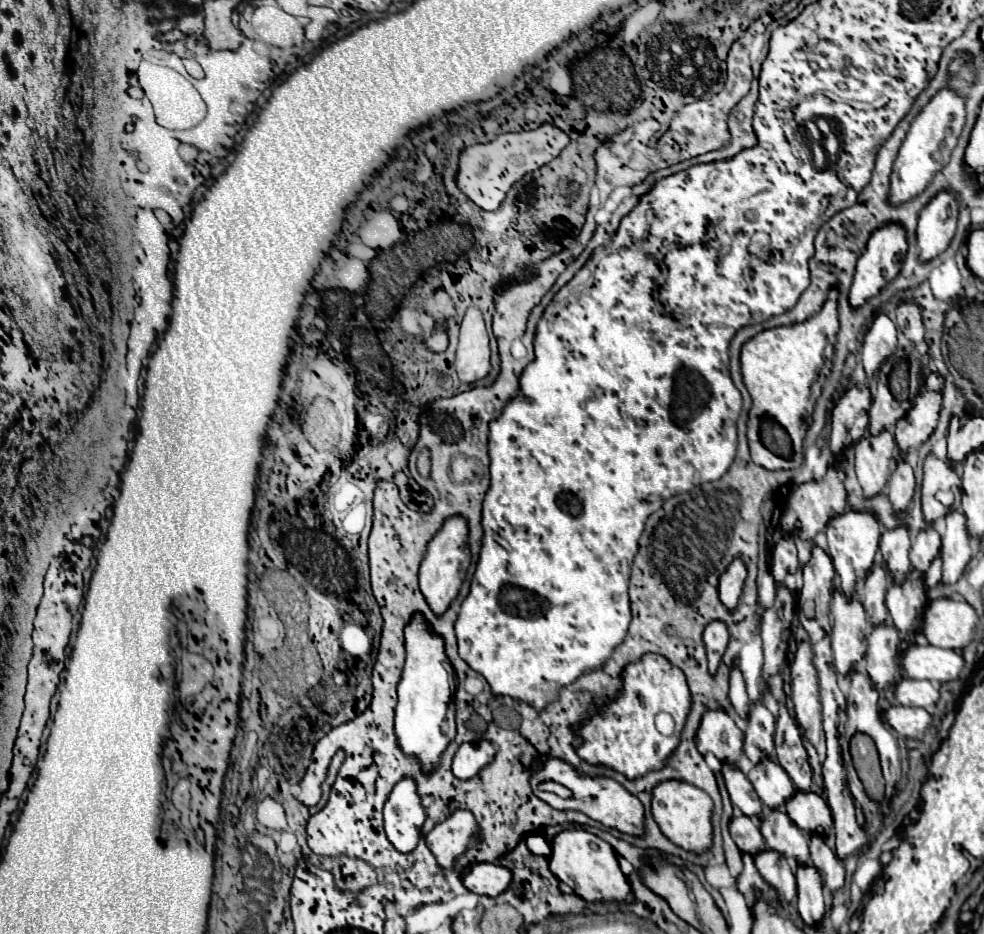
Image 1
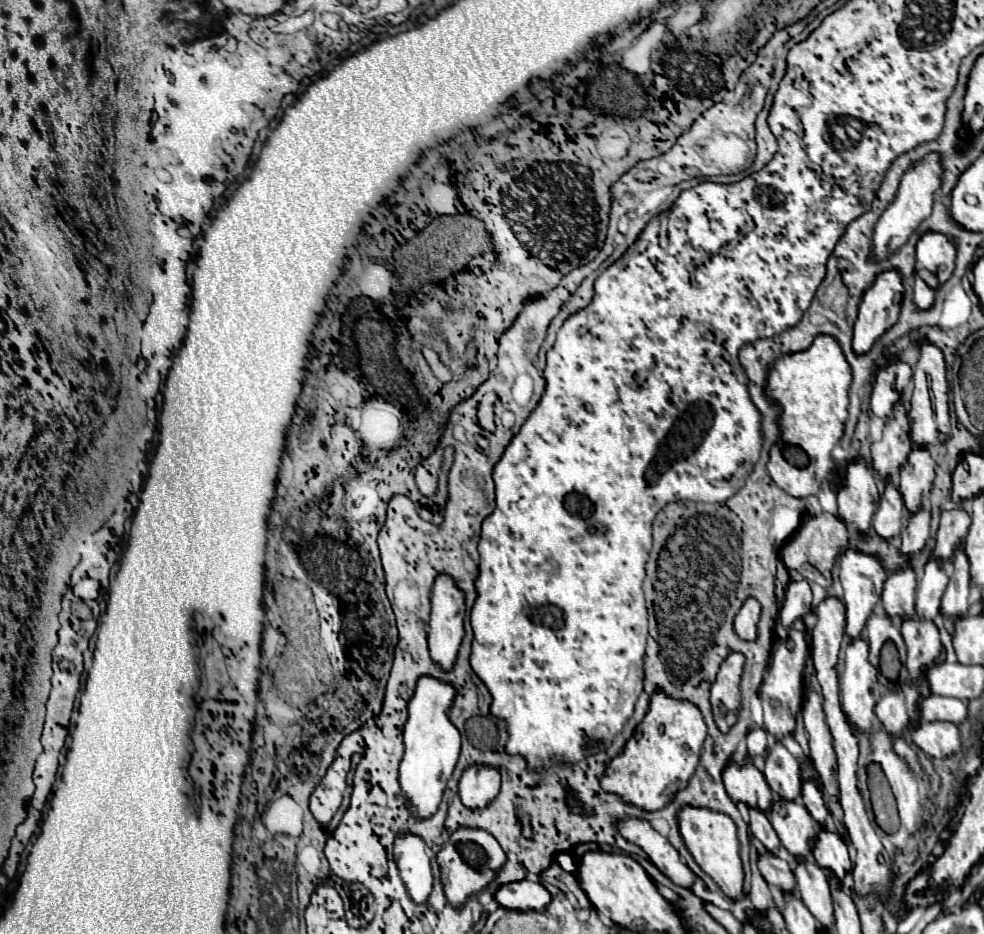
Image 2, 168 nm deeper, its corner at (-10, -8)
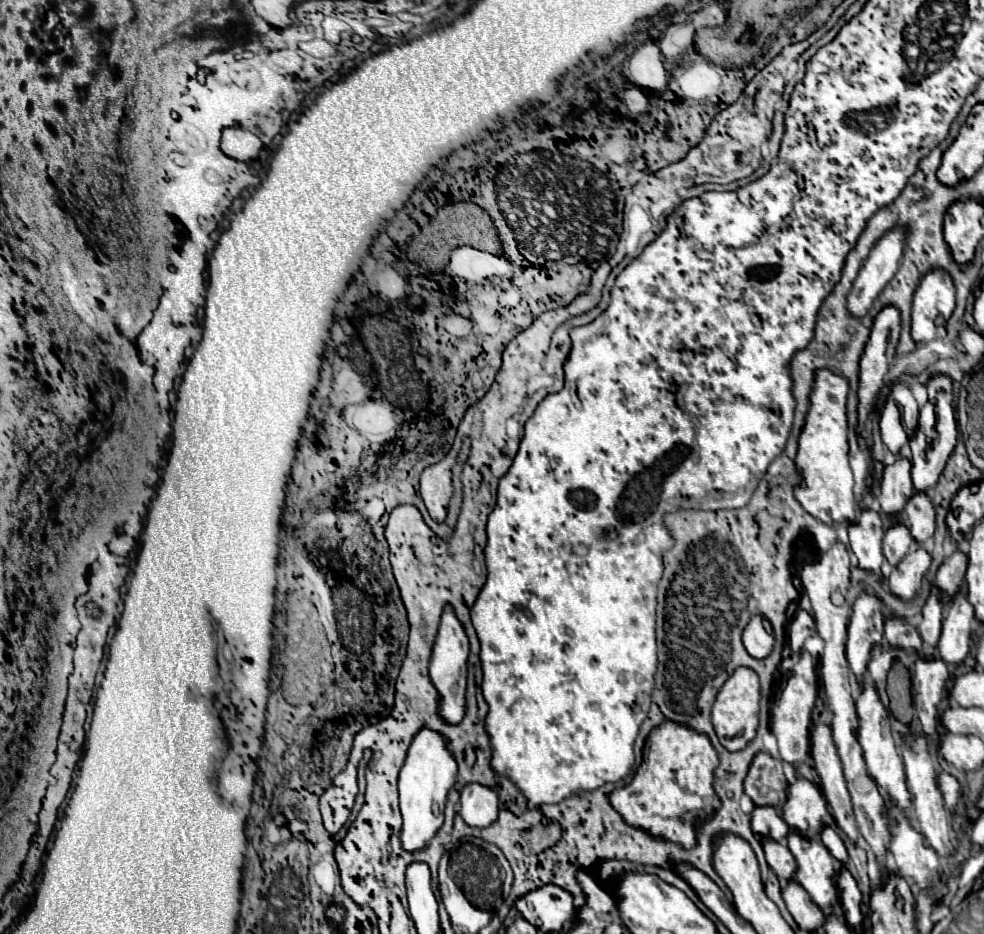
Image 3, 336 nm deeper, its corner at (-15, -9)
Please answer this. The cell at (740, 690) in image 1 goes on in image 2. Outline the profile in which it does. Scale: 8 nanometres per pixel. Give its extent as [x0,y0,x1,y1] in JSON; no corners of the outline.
[746,728,768,758]

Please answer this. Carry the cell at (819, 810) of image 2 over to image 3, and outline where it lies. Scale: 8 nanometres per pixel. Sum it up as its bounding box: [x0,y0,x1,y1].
[821,827,849,867]

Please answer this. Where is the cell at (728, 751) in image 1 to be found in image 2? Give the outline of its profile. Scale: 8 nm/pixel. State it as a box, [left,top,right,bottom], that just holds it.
[722,756,772,812]

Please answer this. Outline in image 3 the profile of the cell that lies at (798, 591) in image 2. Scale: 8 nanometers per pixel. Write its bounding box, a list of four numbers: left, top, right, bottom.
[789,609,815,655]

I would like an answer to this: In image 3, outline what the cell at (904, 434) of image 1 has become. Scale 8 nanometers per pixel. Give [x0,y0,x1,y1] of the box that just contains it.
[903,493,935,547]

